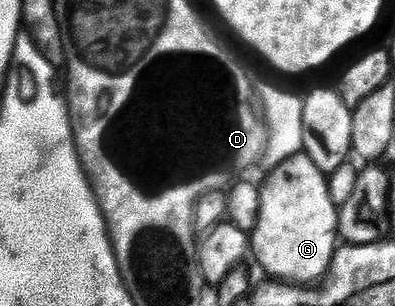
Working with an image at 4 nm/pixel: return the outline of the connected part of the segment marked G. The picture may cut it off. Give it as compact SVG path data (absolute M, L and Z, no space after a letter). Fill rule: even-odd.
M298 155L288 161L280 162L276 166L278 169L274 171L269 177L269 182L266 185L262 184L260 186L261 191L261 215L257 228L253 230L251 234L251 253L255 258L257 256L257 261L270 273L270 278L276 279L281 283L288 283L298 287L309 287L314 283L312 281L320 282L322 278L328 274L329 269L333 266L333 254L337 252L339 248L339 234L337 232L337 215L339 212L339 206L335 204L331 199L331 191L329 190L329 177L319 169L311 161L307 155Z

